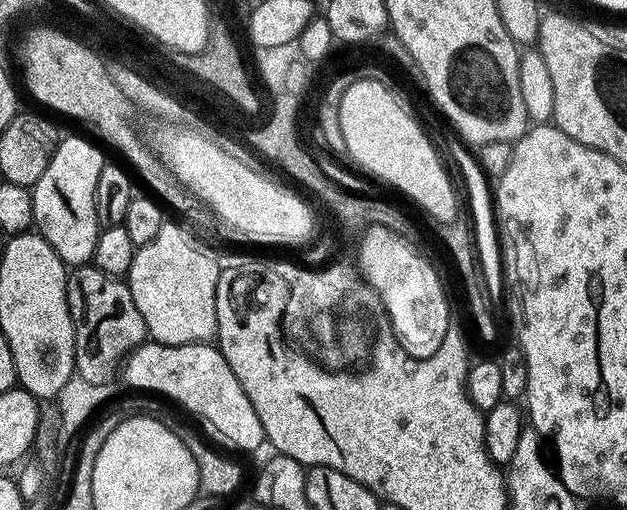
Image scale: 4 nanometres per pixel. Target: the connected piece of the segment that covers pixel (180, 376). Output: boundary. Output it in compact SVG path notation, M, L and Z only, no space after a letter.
M147 341L126 356L121 367L121 377L122 373L124 381L139 390L136 392L156 391L159 395L168 395L173 402L180 403L185 410L192 411L197 418L204 419L221 438L228 439L237 450L255 451L259 446L264 446L261 421L257 421L257 413L253 409L253 405L249 405L249 397L245 397L245 389L241 389L237 377L233 377L233 369L229 369L218 346L212 345L210 342L165 345Z

